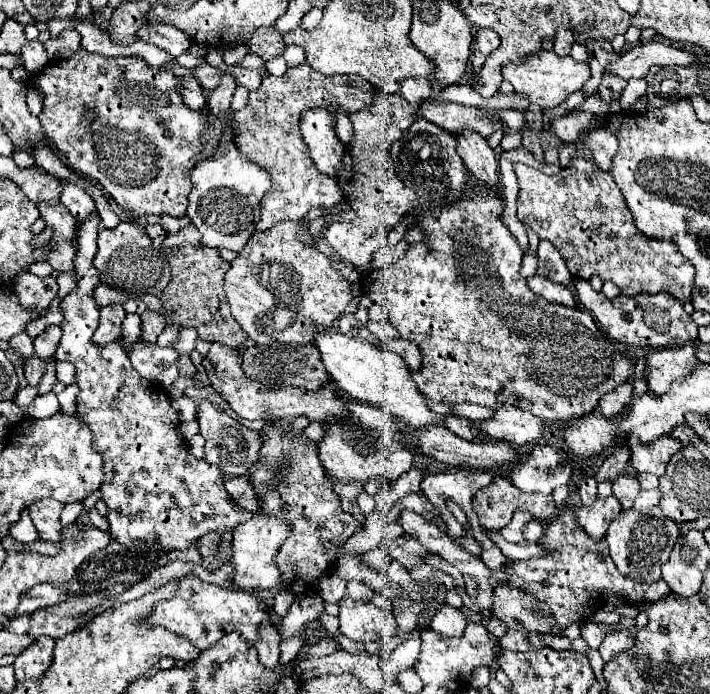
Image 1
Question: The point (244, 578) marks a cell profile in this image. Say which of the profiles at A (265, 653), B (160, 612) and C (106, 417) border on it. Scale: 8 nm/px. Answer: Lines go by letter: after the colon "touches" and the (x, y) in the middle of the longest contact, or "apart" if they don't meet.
A: apart
B: touches (243, 589)
C: touches (243, 522)

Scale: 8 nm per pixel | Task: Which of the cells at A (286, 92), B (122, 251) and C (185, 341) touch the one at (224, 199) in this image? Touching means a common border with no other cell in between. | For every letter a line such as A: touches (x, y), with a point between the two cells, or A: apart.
A: touches (253, 162)
B: apart
C: apart

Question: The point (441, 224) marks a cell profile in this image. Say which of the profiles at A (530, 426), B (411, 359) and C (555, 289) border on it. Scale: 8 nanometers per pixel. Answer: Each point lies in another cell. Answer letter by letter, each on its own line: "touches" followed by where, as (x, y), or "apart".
A: touches (521, 408)
B: touches (418, 349)
C: touches (546, 298)

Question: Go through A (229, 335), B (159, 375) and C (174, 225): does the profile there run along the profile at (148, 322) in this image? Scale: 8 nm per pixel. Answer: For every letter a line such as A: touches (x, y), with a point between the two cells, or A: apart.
A: touches (164, 317)
B: touches (146, 342)
C: apart

